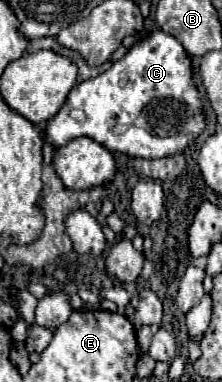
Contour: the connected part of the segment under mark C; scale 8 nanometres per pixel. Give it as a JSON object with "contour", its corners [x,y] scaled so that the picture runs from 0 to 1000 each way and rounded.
{"contour":[[[703,73],[604,115],[586,136],[550,157],[514,162],[477,188],[378,209],[360,225],[342,220],[315,236],[288,277],[207,319],[207,366],[243,387],[270,387],[351,356],[396,356],[468,377],[486,393],[550,398],[586,414],[748,414],[829,398],[829,387],[883,366],[919,335],[919,272],[865,209],[865,157],[784,94]]]}

